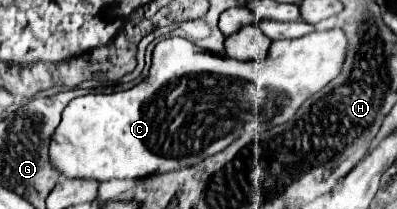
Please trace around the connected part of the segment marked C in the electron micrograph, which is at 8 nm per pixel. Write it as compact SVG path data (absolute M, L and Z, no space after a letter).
M259 20L257 24L267 34L267 38L275 40L269 48L269 56L261 62L239 62L227 56L211 54L195 46L187 38L169 36L155 46L151 72L137 86L125 92L87 94L71 100L69 106L63 110L59 126L55 128L55 138L51 138L51 166L55 166L55 170L59 170L59 174L63 174L65 178L83 178L97 182L105 182L111 178L141 180L151 174L167 174L203 162L203 158L225 150L235 138L241 136L241 130L245 130L247 126L269 130L293 118L299 106L307 98L311 98L311 94L323 90L327 82L335 80L335 76L341 74L343 58L347 56L347 36L339 28L313 32L315 26L303 20Z

